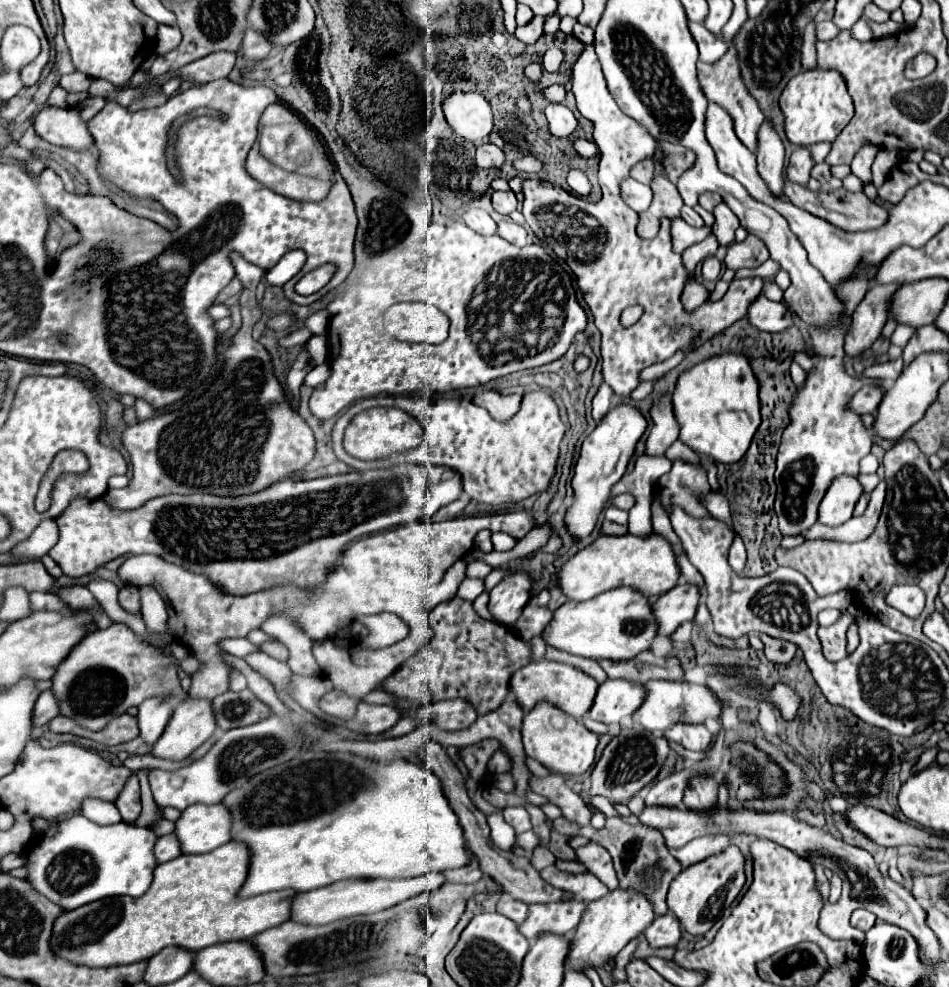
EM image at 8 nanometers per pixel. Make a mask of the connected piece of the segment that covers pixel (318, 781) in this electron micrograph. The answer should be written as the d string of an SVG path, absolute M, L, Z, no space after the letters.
M303 752L303 754L295 756L293 760L279 764L277 768L271 768L269 772L261 772L261 774L253 776L253 780L249 780L241 788L235 788L233 792L229 792L229 796L225 796L225 800L221 804L227 806L227 810L231 812L231 820L233 820L231 838L237 842L245 842L251 852L249 874L247 874L245 884L239 890L239 898L249 898L249 896L265 894L271 890L283 890L283 888L293 888L297 892L309 892L315 888L329 886L337 880L349 880L349 878L365 878L365 880L367 878L387 878L387 880L413 878L413 876L423 876L427 872L443 872L443 870L459 868L459 866L467 864L463 830L461 830L457 816L453 814L447 798L443 796L441 782L431 770L423 768L417 762L395 760L391 764L379 764L379 762L365 760L361 756L353 756L347 752Z

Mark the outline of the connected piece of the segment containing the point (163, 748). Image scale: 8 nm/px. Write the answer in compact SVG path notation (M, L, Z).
M183 700L161 738L153 744L153 756L165 760L185 760L195 748L199 748L213 732L215 718L209 700Z

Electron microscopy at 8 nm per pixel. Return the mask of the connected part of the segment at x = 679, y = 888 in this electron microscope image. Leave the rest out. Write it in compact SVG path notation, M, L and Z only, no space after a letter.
M729 844L723 852L713 854L689 868L685 868L669 886L667 904L669 910L679 918L681 926L693 936L705 934L733 904L733 900L739 896L741 888L745 886L745 856L739 850L739 846Z

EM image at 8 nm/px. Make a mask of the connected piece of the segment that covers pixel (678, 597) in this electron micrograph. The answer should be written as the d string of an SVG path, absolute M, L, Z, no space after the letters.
M679 582L675 588L651 602L651 616L659 636L671 636L683 622L693 620L701 590L697 586Z

